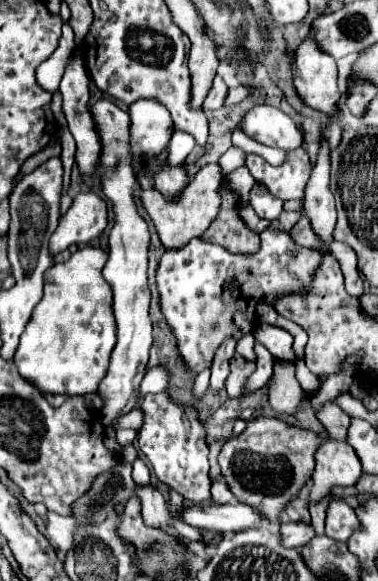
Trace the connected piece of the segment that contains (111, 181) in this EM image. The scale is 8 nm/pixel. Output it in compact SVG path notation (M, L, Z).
M102 99L90 107L90 113L94 115L96 131L102 143L104 151L104 195L112 201L114 211L114 227L110 231L108 241L108 261L104 265L104 277L112 285L114 291L114 317L118 325L118 343L112 351L112 361L108 375L102 379L98 395L104 399L102 407L102 423L104 425L116 425L116 435L122 447L132 445L138 437L138 431L134 429L122 429L118 427L118 419L132 409L138 409L142 405L140 397L140 381L146 373L148 365L148 351L154 343L152 337L152 321L148 317L150 311L150 287L148 287L148 247L150 247L150 231L144 217L138 213L136 201L134 201L134 185L136 185L136 173L132 167L130 157L130 141L128 141L128 127L130 117L126 111L122 111L116 103Z

